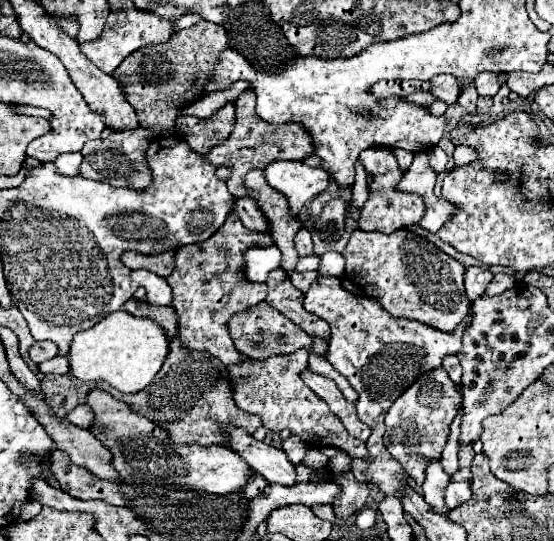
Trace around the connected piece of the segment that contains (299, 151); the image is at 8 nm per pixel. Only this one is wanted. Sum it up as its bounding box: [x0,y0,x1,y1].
[207,90,313,198]

